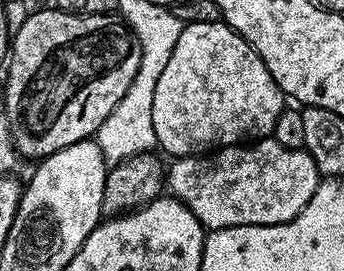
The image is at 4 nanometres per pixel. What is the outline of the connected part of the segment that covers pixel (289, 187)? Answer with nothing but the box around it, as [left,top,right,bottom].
[165,137,321,231]

